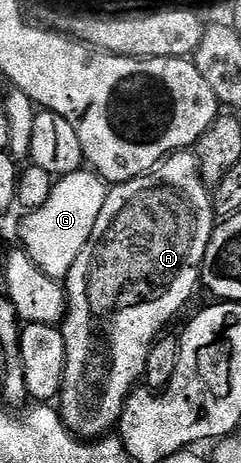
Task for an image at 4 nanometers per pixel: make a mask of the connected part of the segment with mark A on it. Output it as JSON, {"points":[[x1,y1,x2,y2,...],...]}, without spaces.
{"points":[[191,150,176,151,167,159,163,159,152,171,147,171,145,175,139,175,138,178,125,183,117,183,109,190,106,205,102,205,102,213,98,213,98,221,94,221,90,241,86,241,82,253,78,253,78,257,74,261,66,280,66,310,62,320,66,347,66,369,62,377,62,389,58,396,58,410,60,420,68,426,69,431,77,439,95,441,107,436,111,432,108,430,111,427,113,430,119,424,124,406,128,404,129,395,144,378,144,370,148,364,148,354,153,343,160,338,162,332,167,328,164,326,191,301,196,287,198,291,201,286,200,266,206,257,206,245,210,245,212,230,216,228,217,222,218,216,212,209,212,196,209,188,205,187,204,182,200,180,200,166]]}

